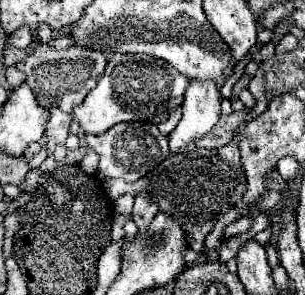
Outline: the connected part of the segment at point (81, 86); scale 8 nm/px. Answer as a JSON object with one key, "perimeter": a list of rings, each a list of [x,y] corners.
{"perimeter":[[[39,43],[35,47],[35,53],[17,63],[17,69],[21,69],[27,75],[27,83],[43,107],[55,105],[61,111],[71,113],[71,109],[79,105],[87,97],[87,93],[97,85],[99,77],[105,71],[105,65],[107,57],[99,51],[91,51],[85,47],[69,47],[57,51],[51,49],[47,43]]]}

